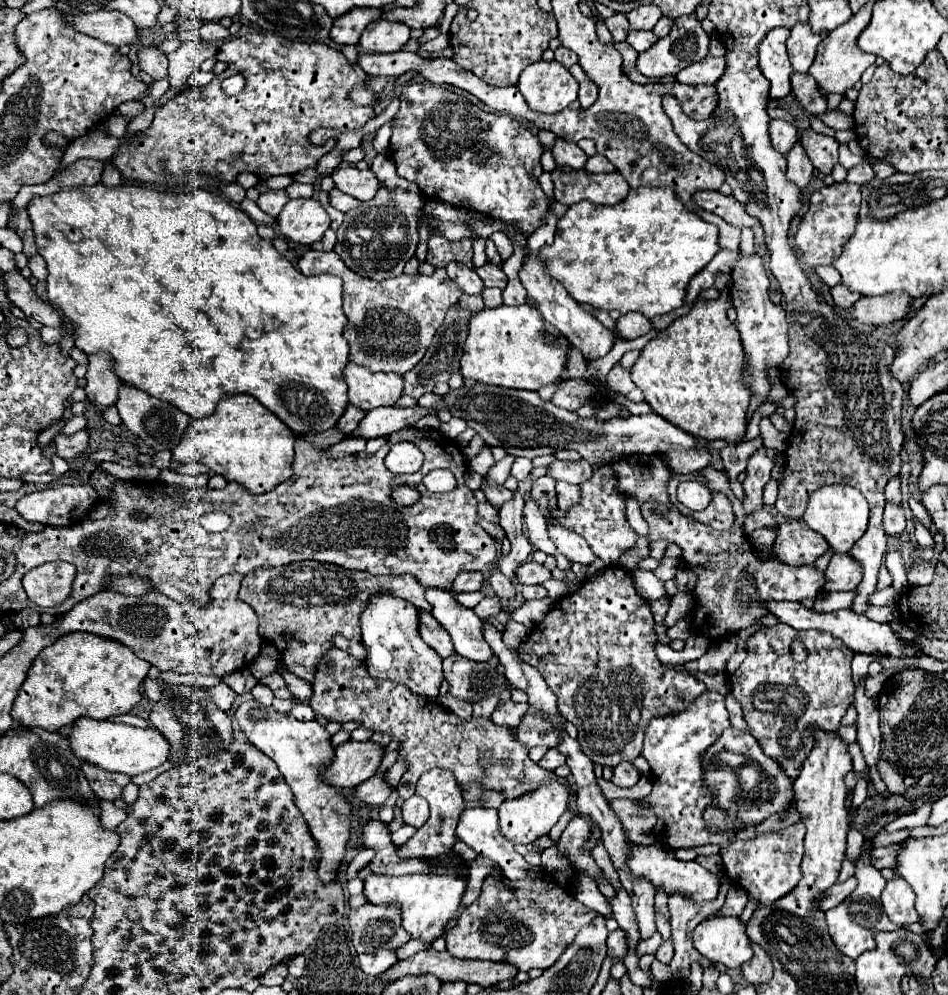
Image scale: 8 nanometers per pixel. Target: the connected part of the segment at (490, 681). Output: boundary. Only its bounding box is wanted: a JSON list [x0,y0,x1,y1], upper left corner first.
[444,655,508,703]

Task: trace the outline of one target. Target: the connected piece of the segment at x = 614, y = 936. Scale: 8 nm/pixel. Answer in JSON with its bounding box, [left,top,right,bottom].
[608,927,628,957]

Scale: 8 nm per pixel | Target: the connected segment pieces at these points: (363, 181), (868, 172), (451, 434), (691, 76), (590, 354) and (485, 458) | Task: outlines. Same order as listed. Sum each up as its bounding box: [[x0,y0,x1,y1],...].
[[330,165,378,201],[846,161,874,185],[440,417,467,440],[676,57,724,85],[520,211,614,360],[472,447,494,475]]

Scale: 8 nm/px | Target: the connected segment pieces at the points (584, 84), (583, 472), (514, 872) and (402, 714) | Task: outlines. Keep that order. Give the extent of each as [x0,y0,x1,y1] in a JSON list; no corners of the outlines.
[[570,63,598,107],[548,459,592,485],[456,807,544,881],[310,649,578,815]]

